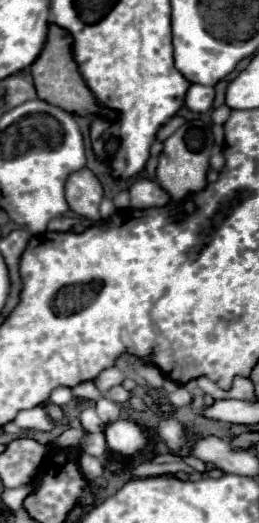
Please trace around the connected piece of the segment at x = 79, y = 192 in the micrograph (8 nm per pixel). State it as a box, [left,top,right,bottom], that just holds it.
[66,167,104,221]

